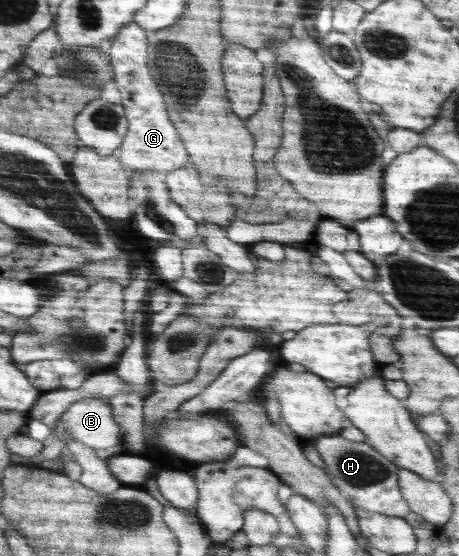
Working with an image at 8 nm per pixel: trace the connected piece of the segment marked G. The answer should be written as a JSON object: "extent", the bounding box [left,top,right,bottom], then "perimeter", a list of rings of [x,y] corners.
{"extent":[102,24,188,177],"perimeter":[[[128,24],[128,28],[122,28],[115,39],[102,46],[110,56],[111,64],[115,69],[114,81],[120,91],[120,102],[125,108],[127,120],[130,122],[127,136],[123,139],[123,144],[118,148],[117,153],[120,155],[123,167],[133,177],[137,177],[138,170],[144,172],[148,170],[147,176],[141,177],[156,176],[150,174],[154,170],[160,172],[158,176],[162,176],[162,172],[174,171],[174,168],[180,168],[182,164],[188,162],[188,154],[182,146],[182,140],[166,112],[164,95],[154,82],[154,75],[148,62],[146,40],[146,32],[138,24]]]}

